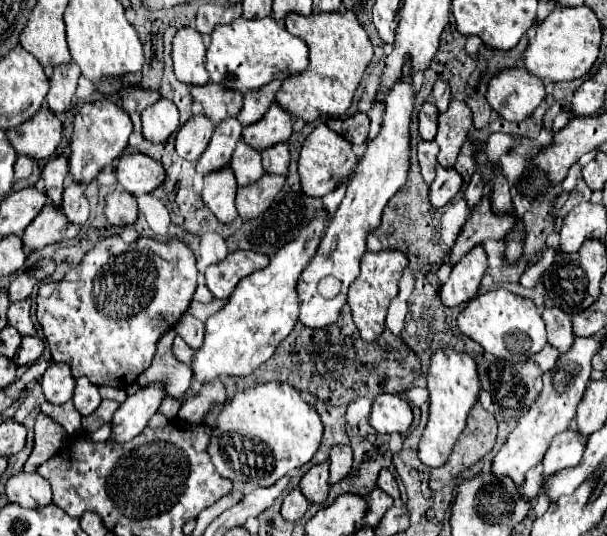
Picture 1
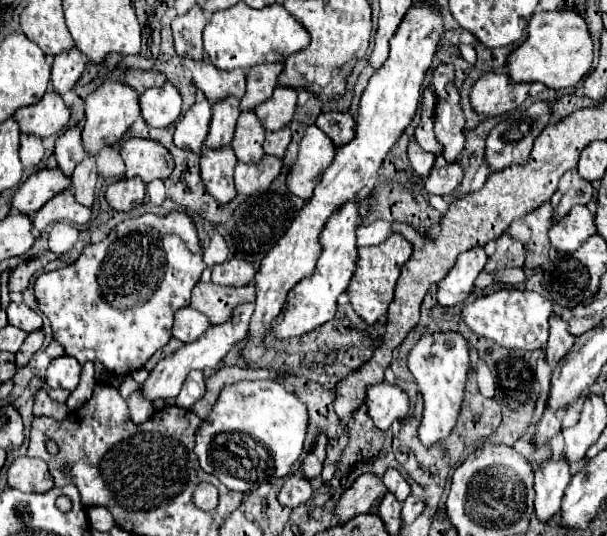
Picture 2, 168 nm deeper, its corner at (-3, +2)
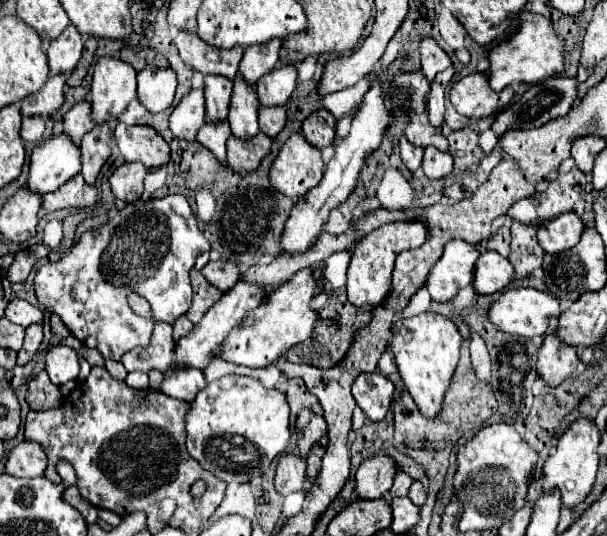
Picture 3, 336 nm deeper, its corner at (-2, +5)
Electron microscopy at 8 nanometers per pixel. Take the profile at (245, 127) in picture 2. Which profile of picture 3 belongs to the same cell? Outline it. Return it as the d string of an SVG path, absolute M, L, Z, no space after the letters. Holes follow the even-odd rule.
M237 74L231 108L229 108L229 124L231 132L239 140L253 140L259 134L259 102L257 94L251 86L243 82L243 78Z

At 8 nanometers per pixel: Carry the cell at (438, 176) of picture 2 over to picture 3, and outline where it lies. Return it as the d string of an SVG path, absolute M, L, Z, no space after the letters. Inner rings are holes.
M429 146L429 148L425 148L421 168L423 168L427 178L441 180L441 178L445 178L445 176L449 176L453 172L453 158L451 158L451 154Z

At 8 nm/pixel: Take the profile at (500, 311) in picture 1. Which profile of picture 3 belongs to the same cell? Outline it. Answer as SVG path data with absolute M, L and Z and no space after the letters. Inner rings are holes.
M513 288L503 292L491 306L489 306L489 320L491 324L505 332L505 334L513 334L513 336L523 336L523 338L535 338L535 336L545 336L553 324L553 320L557 320L561 314L561 306L559 300L555 300L553 296L539 292L535 288Z

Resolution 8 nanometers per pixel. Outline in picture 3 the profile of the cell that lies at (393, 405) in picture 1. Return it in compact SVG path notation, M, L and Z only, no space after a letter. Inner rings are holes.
M381 372L359 374L353 382L353 396L357 400L357 406L373 422L379 422L387 416L393 402L393 394L395 394L393 382L385 378Z

